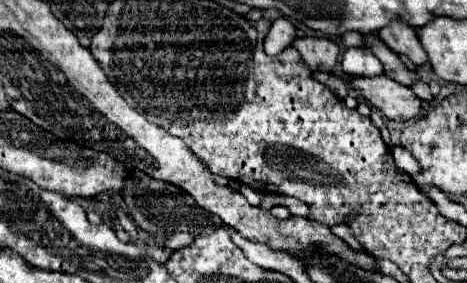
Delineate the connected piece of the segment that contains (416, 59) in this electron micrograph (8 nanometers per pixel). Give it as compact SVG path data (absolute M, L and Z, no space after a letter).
M391 23L391 27L385 27L385 31L379 33L379 37L385 41L385 45L399 53L407 55L415 67L421 67L427 63L427 53L423 51L423 45L417 39L415 29L407 27L405 23Z

